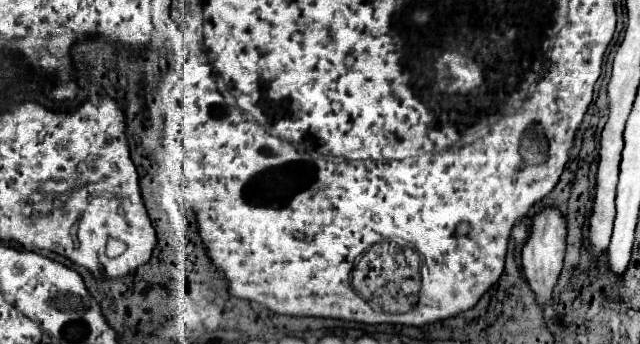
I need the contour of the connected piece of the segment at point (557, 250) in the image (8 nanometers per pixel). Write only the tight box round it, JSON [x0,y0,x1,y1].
[522,207,566,309]

